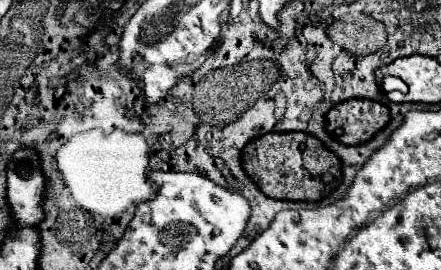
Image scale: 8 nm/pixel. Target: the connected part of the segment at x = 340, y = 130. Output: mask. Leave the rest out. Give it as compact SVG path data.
M352 100L336 104L328 112L328 132L342 144L364 144L390 122L390 110L382 102Z

